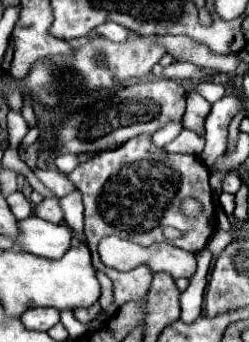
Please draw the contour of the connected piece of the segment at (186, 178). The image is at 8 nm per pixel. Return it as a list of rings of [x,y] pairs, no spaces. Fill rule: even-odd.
[[[141,135],[141,137],[133,137],[127,143],[97,153],[93,159],[77,165],[75,171],[69,173],[69,179],[79,191],[81,191],[83,205],[85,205],[85,241],[87,247],[91,251],[91,259],[93,259],[93,267],[103,271],[111,281],[113,281],[113,303],[115,307],[121,307],[125,303],[137,303],[137,305],[145,305],[147,303],[147,293],[153,281],[153,271],[149,265],[141,265],[133,271],[127,273],[119,273],[115,269],[103,267],[103,263],[99,261],[97,255],[97,243],[101,237],[105,235],[117,235],[121,239],[129,239],[133,243],[139,243],[143,247],[149,247],[153,243],[163,243],[163,227],[175,227],[177,231],[181,231],[181,237],[173,241],[175,247],[197,253],[199,249],[203,249],[207,245],[207,239],[211,237],[215,225],[213,225],[213,201],[211,201],[211,187],[207,183],[207,179],[199,179],[199,163],[191,163],[191,155],[171,155],[165,153],[163,149],[155,149],[149,143],[149,137]],[[185,197],[195,197],[203,203],[203,213],[199,215],[199,219],[185,219],[179,213],[179,201]]]

